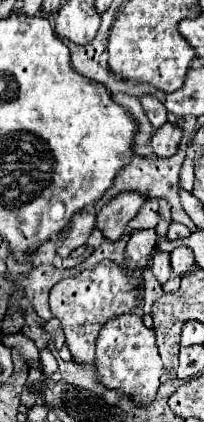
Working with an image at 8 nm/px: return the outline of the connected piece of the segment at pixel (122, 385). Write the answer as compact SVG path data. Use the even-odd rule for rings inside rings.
M121 315L117 319L111 319L101 329L97 337L95 369L99 373L99 379L105 383L105 387L117 389L133 397L135 403L147 405L155 399L157 389L161 385L159 377L163 373L163 363L155 343L155 333L143 325L141 315Z

